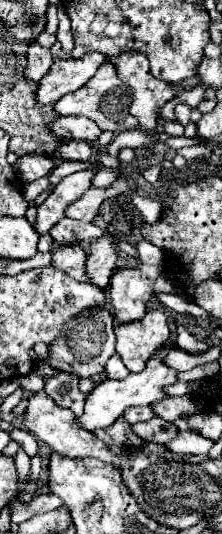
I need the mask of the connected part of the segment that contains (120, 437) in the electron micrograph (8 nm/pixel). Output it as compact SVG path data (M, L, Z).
M120 416L120 420L116 420L116 424L104 428L100 432L92 432L92 434L102 438L106 444L110 444L110 450L116 454L120 454L122 448L135 448L144 445L144 441L134 434L132 424L128 424L124 420L124 416Z

